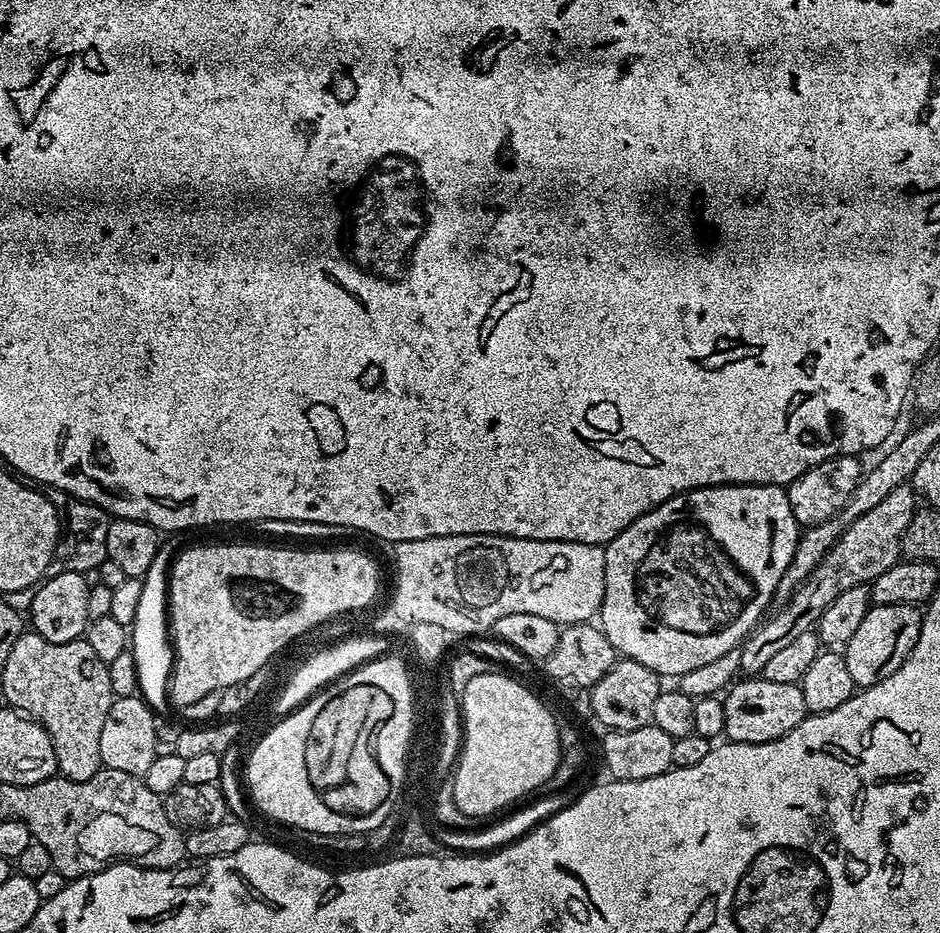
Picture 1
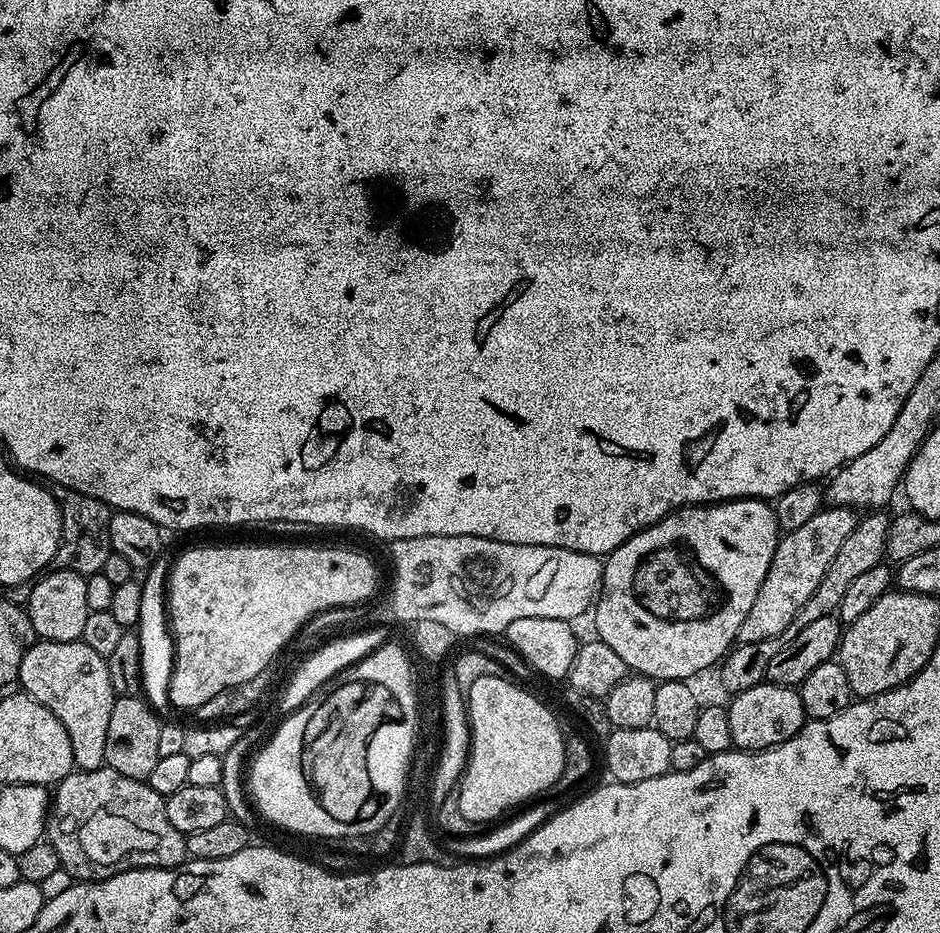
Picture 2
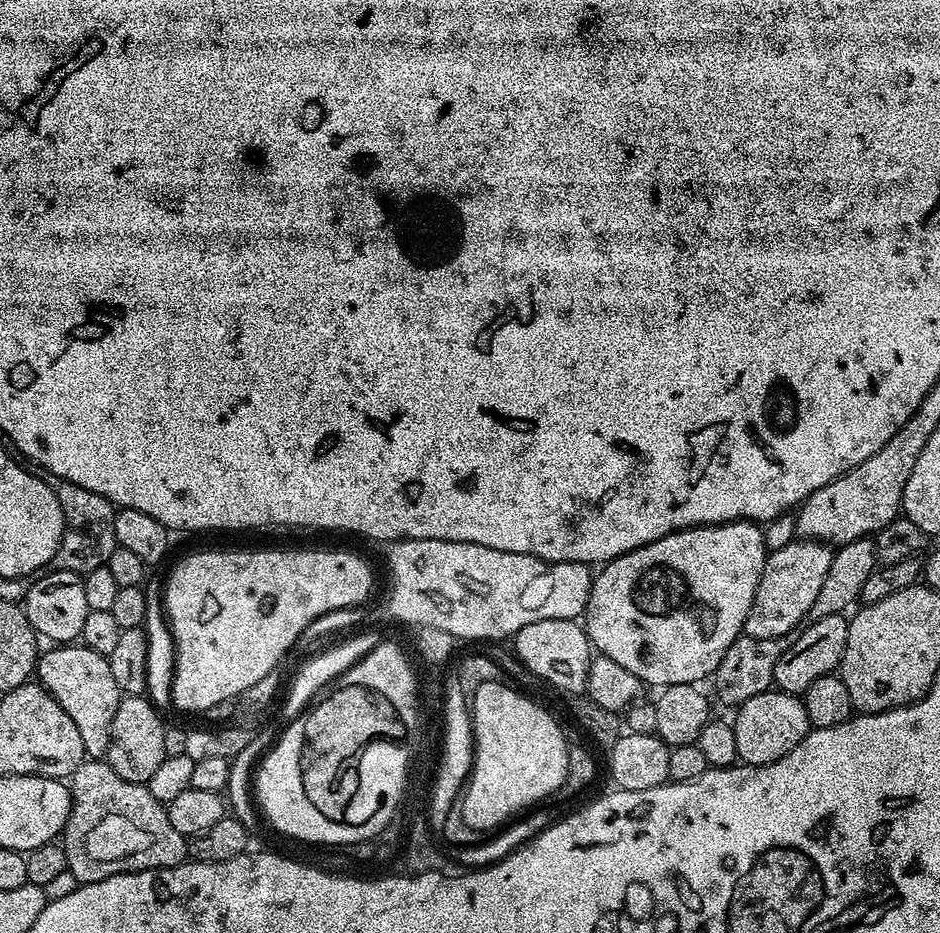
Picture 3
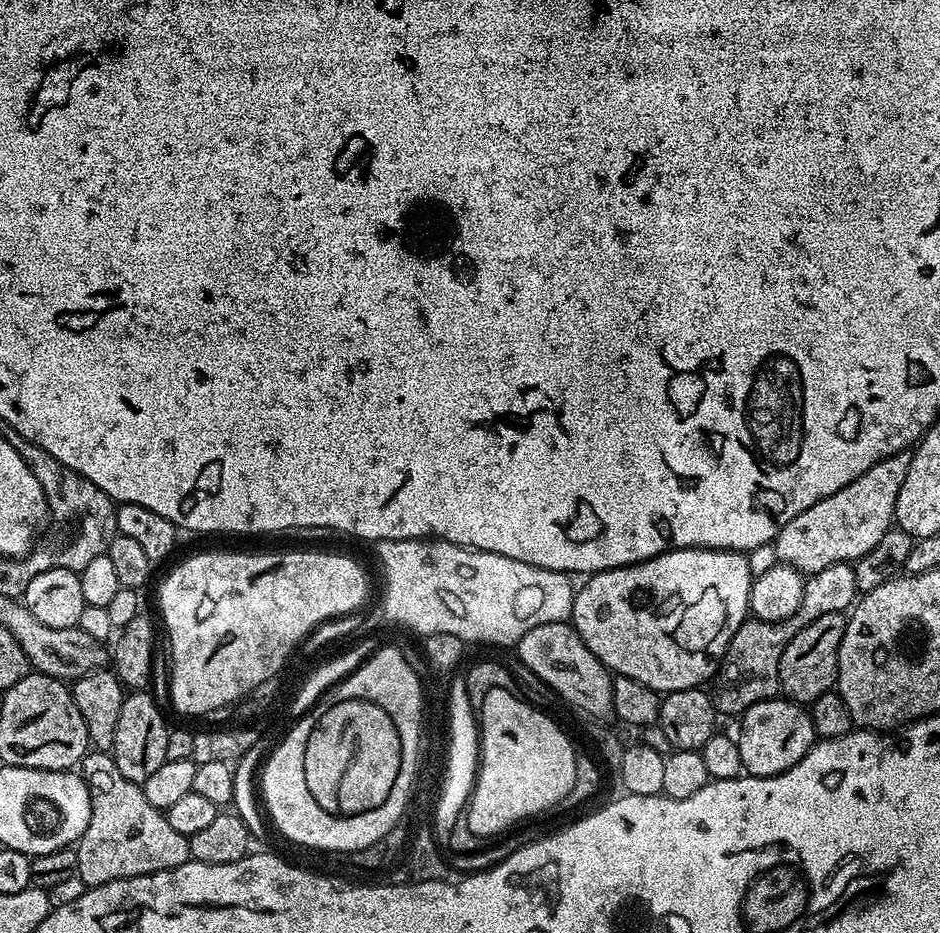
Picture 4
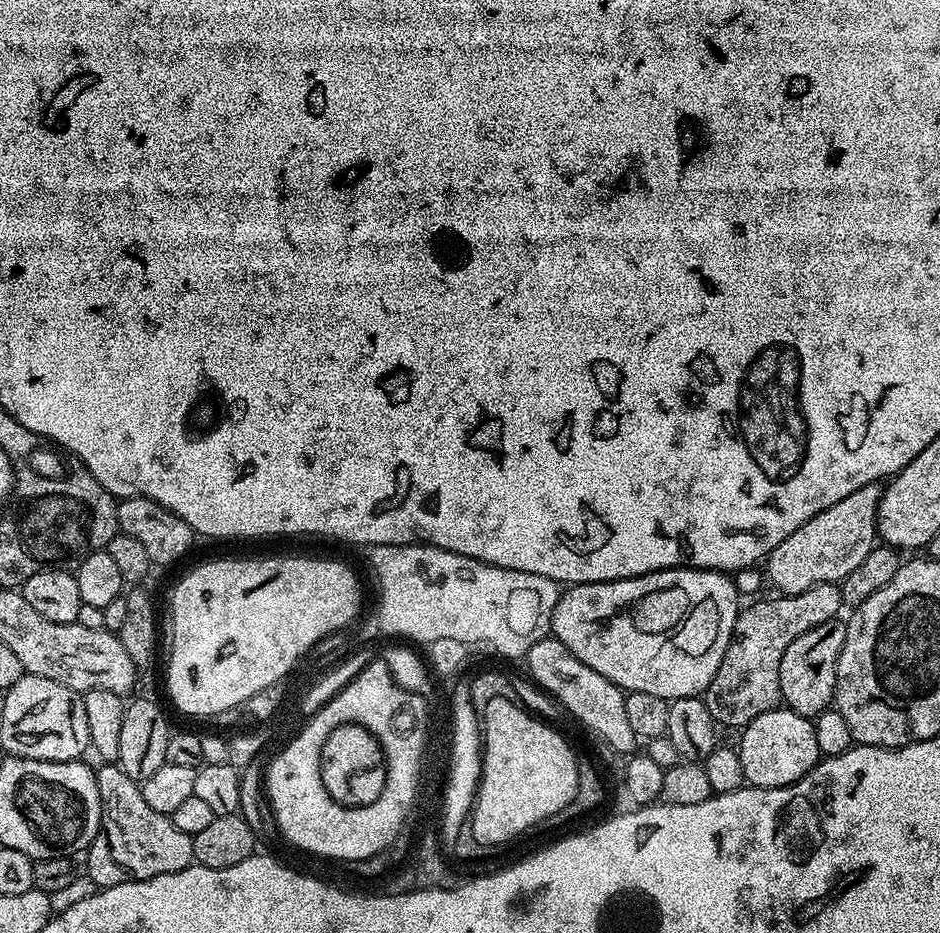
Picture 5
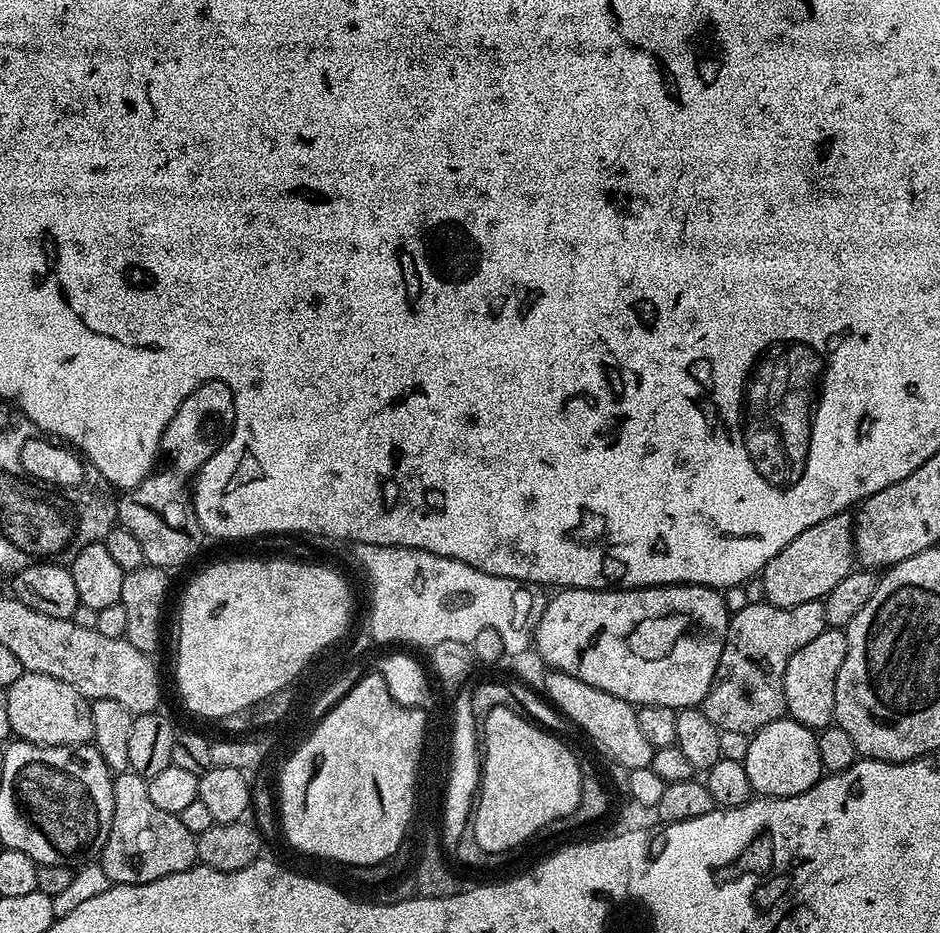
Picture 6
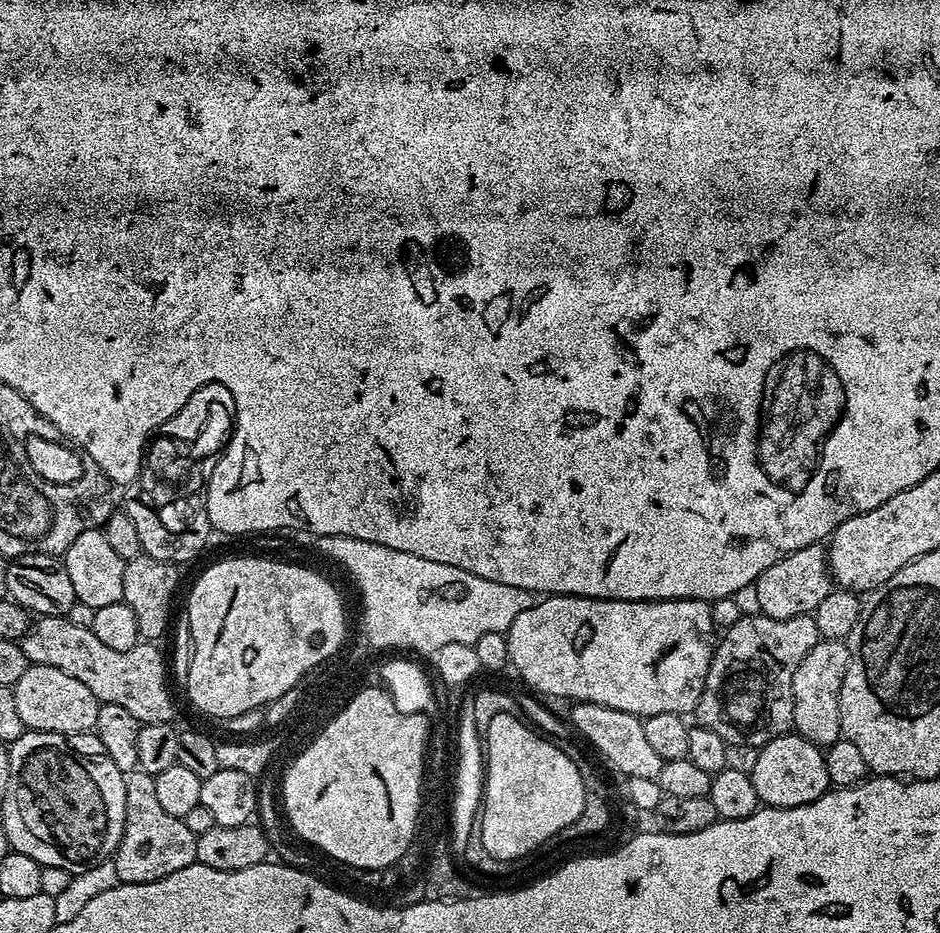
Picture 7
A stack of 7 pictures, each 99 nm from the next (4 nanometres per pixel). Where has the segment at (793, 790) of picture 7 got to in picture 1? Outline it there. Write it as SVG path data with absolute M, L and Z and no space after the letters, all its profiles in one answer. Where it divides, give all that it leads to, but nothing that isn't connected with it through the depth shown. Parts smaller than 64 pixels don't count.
M740 678L727 689L723 701L726 710L724 736L734 744L761 744L777 740L794 730L794 726L798 726L809 715L799 683Z

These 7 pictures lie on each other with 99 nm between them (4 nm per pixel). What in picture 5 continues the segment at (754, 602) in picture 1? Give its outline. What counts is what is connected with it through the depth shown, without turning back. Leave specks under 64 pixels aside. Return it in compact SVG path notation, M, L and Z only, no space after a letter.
M667 568L625 580L573 584L565 587L552 615L551 635L560 640L578 662L598 670L625 693L655 694L666 701L700 696L710 686L722 654L732 641L742 598L732 576L705 568Z

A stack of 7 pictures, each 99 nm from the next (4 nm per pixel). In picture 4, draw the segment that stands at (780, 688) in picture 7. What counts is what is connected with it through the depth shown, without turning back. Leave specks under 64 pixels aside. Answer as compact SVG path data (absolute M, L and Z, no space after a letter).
M835 564L826 566L826 570L813 572L805 579L804 598L792 617L782 621L745 619L744 623L738 626L732 641L728 643L724 658L716 669L716 692L713 691L711 697L717 713L742 714L760 700L773 699L780 686L780 659L794 634L798 634L811 620L817 620L822 614L847 613L857 599L855 567L852 564Z

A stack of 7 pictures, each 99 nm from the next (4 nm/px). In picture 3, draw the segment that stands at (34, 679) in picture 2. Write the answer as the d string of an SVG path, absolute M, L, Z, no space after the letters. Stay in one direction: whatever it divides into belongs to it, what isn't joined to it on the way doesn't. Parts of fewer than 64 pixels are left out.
M56 646L53 652L39 657L38 680L48 689L58 706L70 714L70 722L78 726L82 734L85 753L92 758L100 758L108 751L110 726L118 710L122 693L118 682L114 682L114 673L110 671L107 656L83 646Z

